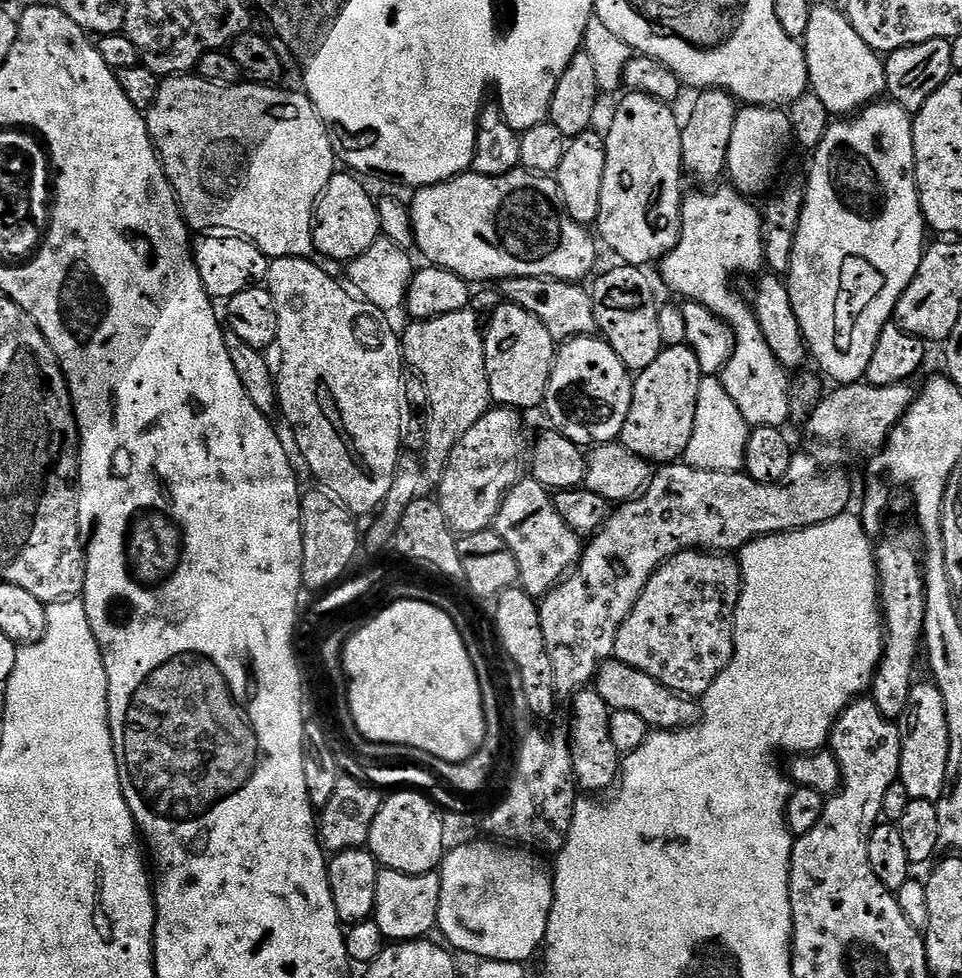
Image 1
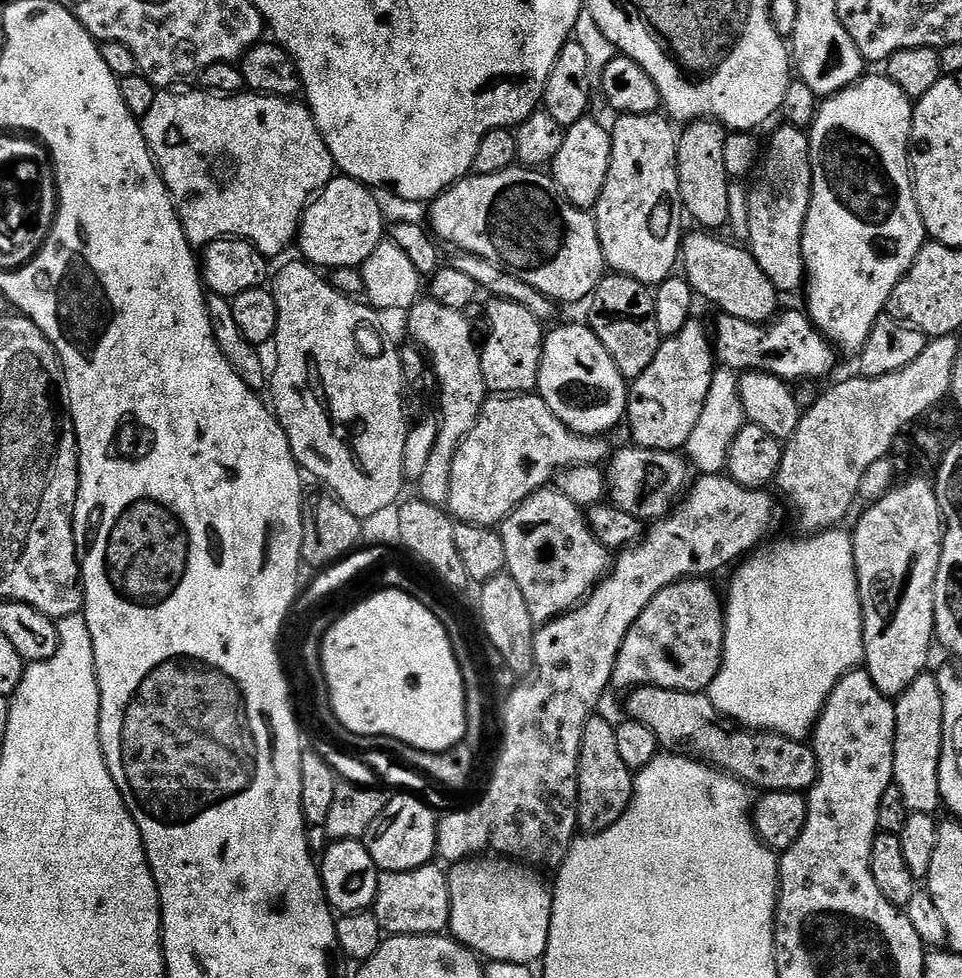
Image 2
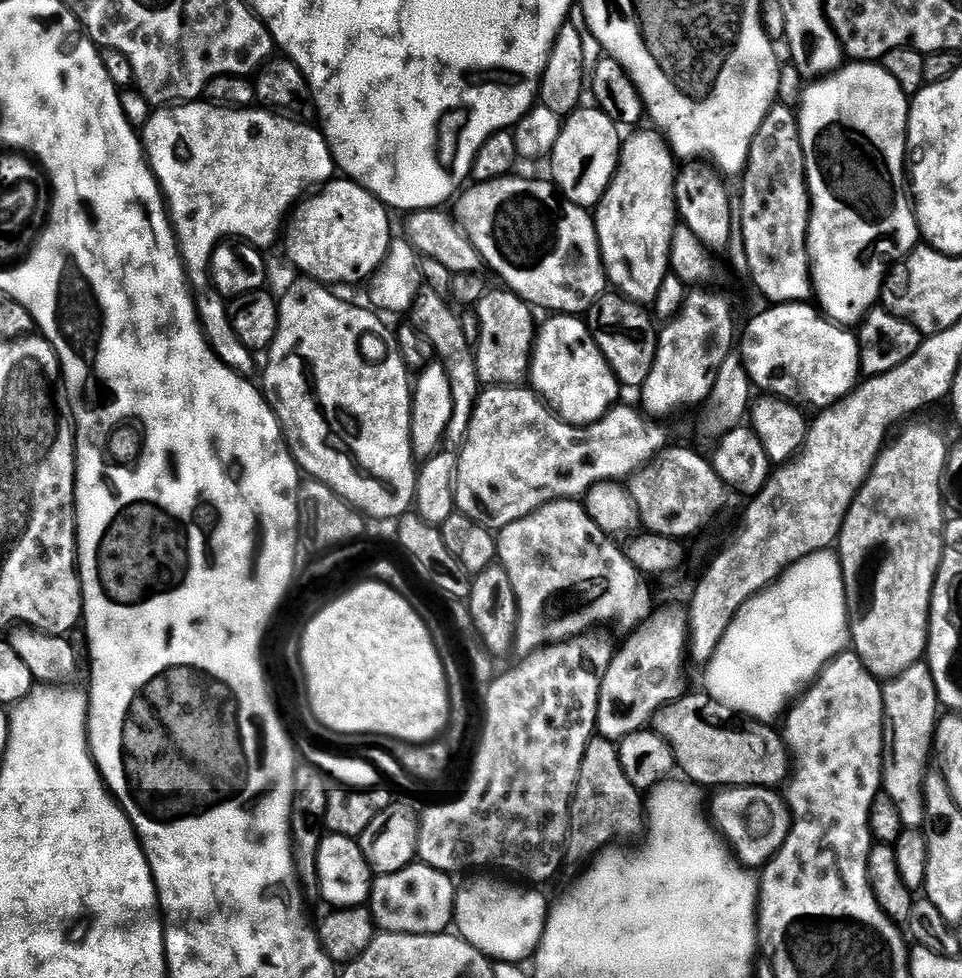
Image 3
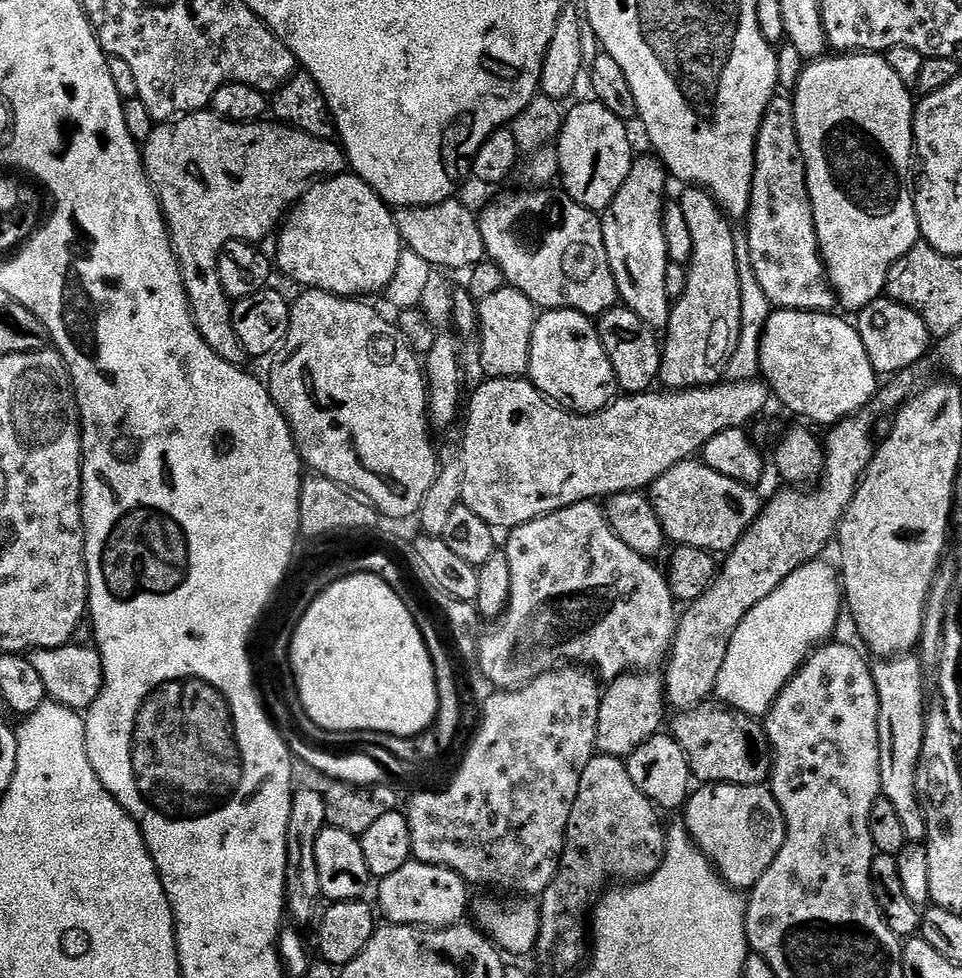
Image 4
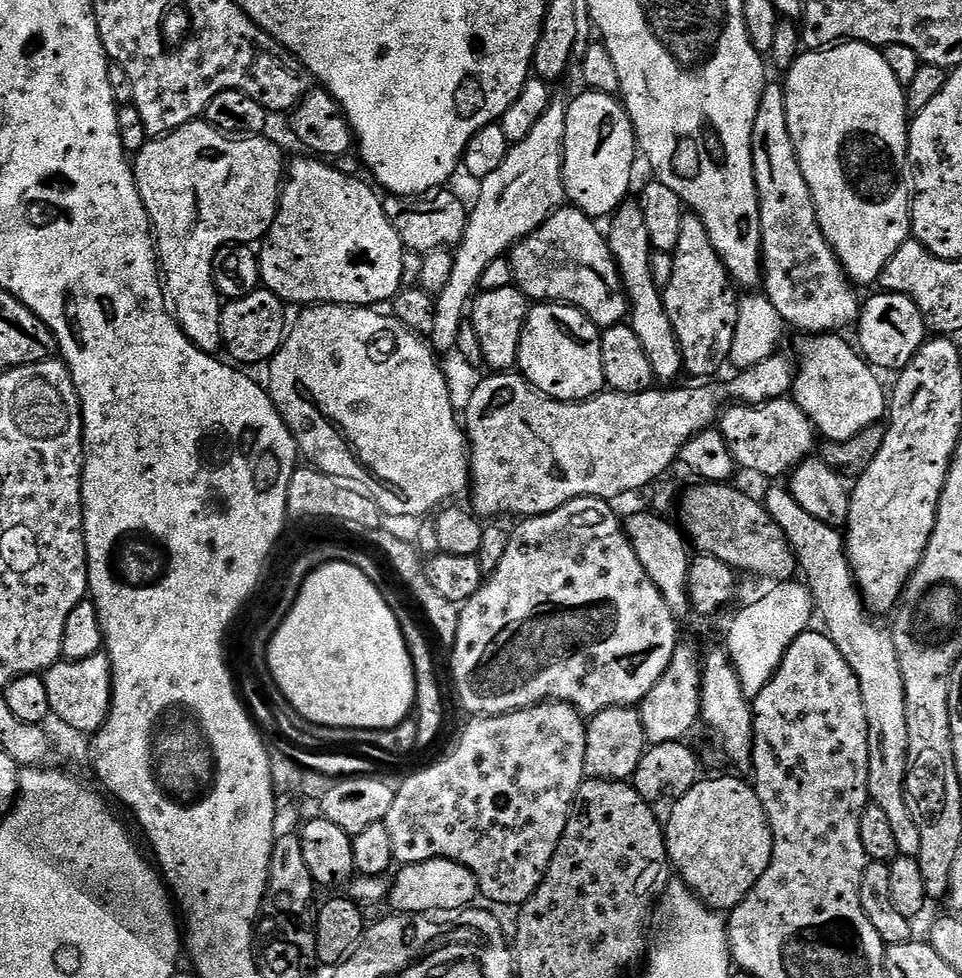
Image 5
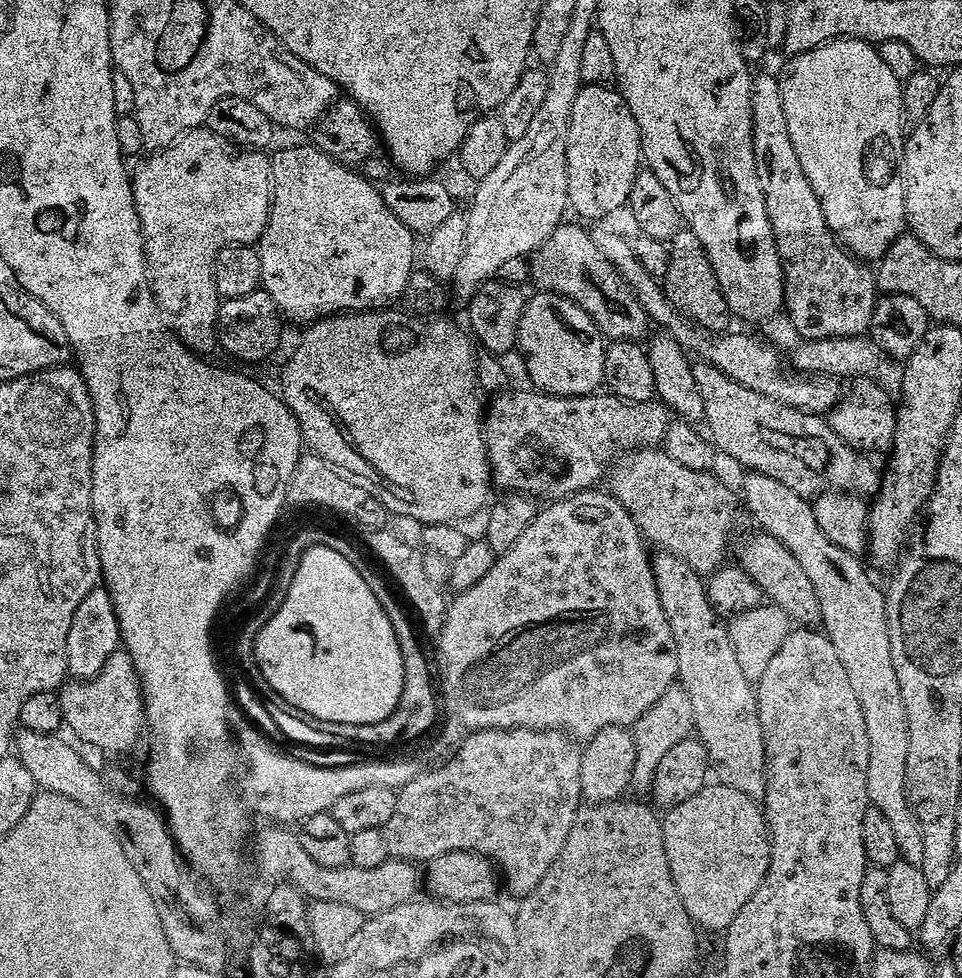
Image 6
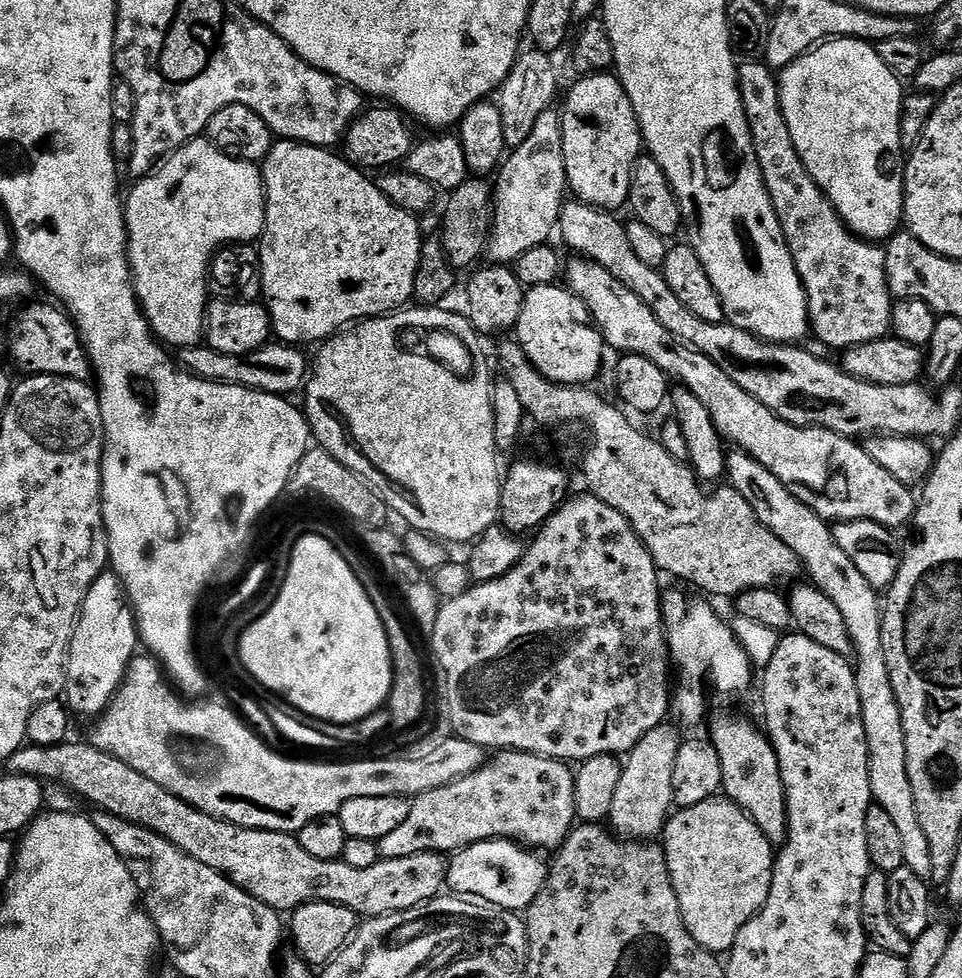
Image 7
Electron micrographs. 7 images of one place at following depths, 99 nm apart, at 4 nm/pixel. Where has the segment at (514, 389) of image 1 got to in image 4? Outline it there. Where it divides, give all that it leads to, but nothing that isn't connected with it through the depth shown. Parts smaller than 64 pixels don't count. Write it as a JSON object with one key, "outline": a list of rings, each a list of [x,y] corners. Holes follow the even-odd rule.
{"outline":[[[506,286],[498,294],[478,304],[478,343],[480,345],[482,370],[485,377],[494,380],[514,380],[528,371],[532,335],[536,325],[538,309],[517,288]]]}

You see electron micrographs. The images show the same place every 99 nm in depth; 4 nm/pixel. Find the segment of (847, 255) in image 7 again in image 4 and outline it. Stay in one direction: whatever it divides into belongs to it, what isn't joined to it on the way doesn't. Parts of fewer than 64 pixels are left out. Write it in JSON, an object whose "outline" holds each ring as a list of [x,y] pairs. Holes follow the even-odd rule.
{"outline":[[[773,95],[770,106],[766,106],[756,139],[756,165],[746,223],[752,269],[773,309],[826,312],[833,307],[831,304],[837,303],[820,256],[804,155],[796,133],[796,106],[791,95]]]}

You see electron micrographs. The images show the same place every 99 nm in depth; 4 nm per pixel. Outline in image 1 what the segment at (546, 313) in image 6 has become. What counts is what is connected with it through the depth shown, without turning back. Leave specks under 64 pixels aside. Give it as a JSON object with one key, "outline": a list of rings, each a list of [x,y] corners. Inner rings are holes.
{"outline":[[[576,336],[559,345],[542,408],[552,419],[551,427],[574,443],[610,444],[619,441],[626,414],[630,414],[633,383],[628,367],[603,338]]]}

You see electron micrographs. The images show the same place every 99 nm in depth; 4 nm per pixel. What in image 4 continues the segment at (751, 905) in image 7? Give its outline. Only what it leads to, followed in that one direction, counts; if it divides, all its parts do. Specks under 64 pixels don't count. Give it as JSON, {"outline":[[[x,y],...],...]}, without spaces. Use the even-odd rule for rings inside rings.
{"outline":[[[704,784],[700,786],[700,789],[698,788],[699,787],[689,795],[688,802],[682,809],[682,815],[684,815],[684,820],[682,820],[683,827],[687,828],[692,843],[707,856],[709,863],[720,873],[720,879],[723,880],[725,884],[729,884],[730,887],[737,890],[752,889],[753,886],[760,881],[762,874],[766,874],[766,870],[774,862],[778,850],[782,850],[782,842],[786,838],[784,815],[778,806],[778,802],[774,798],[771,787],[765,786],[764,784]]]}

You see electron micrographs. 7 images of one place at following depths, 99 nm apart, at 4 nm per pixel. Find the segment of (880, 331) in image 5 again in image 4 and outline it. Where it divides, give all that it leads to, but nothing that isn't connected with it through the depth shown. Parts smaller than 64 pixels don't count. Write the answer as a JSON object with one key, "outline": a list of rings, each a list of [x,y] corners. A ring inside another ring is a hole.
{"outline":[[[881,298],[870,302],[870,306],[863,308],[855,317],[854,323],[862,338],[862,346],[866,346],[870,366],[881,377],[891,378],[915,369],[915,364],[928,352],[930,333],[926,322],[922,322],[913,308],[907,308],[893,300]]]}

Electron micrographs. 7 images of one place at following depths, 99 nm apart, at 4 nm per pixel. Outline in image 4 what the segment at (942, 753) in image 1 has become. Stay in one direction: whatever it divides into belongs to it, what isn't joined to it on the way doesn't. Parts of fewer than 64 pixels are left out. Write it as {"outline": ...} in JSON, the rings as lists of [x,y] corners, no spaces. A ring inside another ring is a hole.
{"outline":[[[905,654],[903,656],[894,656],[891,658],[880,658],[872,664],[872,677],[876,683],[878,698],[880,699],[880,714],[883,723],[886,725],[887,739],[888,736],[892,739],[892,757],[890,757],[889,760],[887,757],[886,763],[882,768],[882,792],[896,807],[905,829],[916,838],[925,835],[924,817],[920,815],[919,811],[913,810],[917,807],[916,771],[918,770],[918,762],[922,754],[922,742],[924,741],[924,713],[926,711],[926,703],[924,704],[924,680],[920,670],[919,659],[921,660],[919,655]]]}

